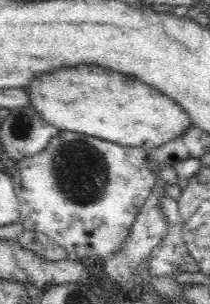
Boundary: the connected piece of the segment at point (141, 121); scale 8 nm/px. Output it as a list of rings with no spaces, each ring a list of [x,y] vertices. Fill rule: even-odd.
[[[98,66],[54,70],[34,80],[28,92],[32,107],[52,126],[120,146],[151,150],[181,137],[193,126],[186,111],[155,87]]]

